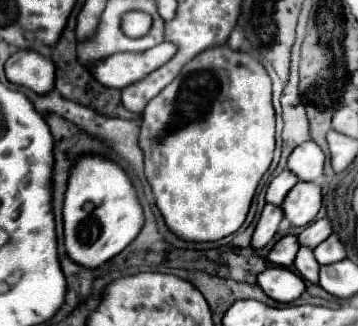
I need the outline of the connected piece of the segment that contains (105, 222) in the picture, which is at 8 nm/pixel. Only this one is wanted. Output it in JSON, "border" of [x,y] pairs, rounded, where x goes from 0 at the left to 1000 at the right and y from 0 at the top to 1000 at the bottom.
{"border":[[[229,482],[207,506],[179,610],[179,733],[201,801],[274,819],[330,782],[397,702],[402,653],[363,543],[313,494]]]}

